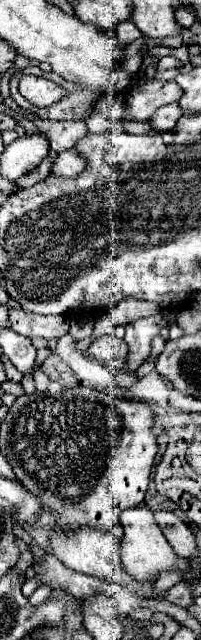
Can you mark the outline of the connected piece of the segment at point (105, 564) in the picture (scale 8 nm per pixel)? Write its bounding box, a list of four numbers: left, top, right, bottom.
[49,528,153,598]

